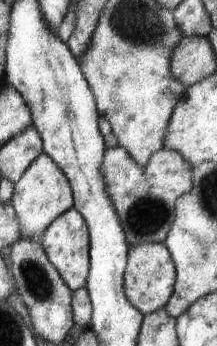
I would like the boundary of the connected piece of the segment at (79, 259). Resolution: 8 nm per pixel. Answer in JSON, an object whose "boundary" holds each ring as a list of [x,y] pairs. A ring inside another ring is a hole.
{"boundary":[[[73,206],[70,210],[64,212],[64,215],[60,215],[40,236],[38,241],[43,246],[48,260],[60,273],[72,293],[76,292],[78,288],[86,287],[88,272],[91,268],[91,239],[87,220],[84,220],[79,209]]]}

